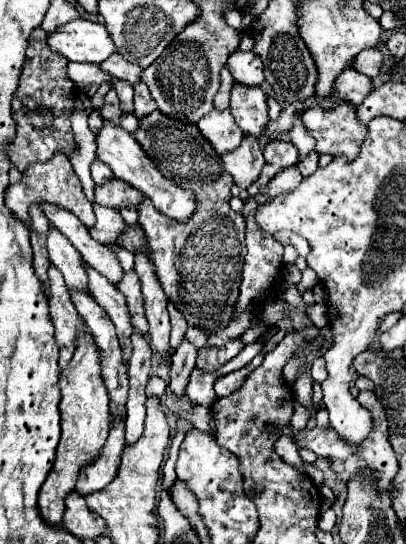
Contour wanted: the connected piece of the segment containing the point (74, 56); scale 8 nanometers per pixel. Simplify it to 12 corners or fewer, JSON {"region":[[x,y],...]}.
{"region":[[83,18],[49,34],[67,60],[99,64],[117,52],[105,24]]}

